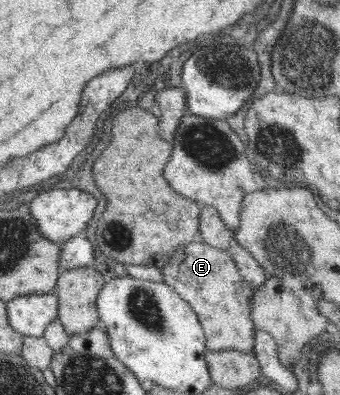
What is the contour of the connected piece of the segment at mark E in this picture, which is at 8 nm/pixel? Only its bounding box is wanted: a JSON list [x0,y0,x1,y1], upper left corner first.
[161,239,254,351]

